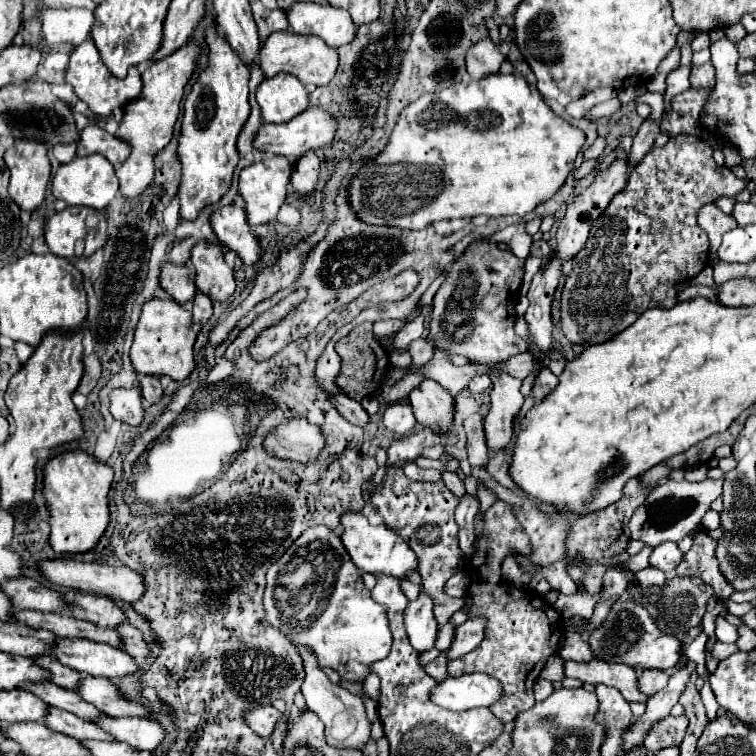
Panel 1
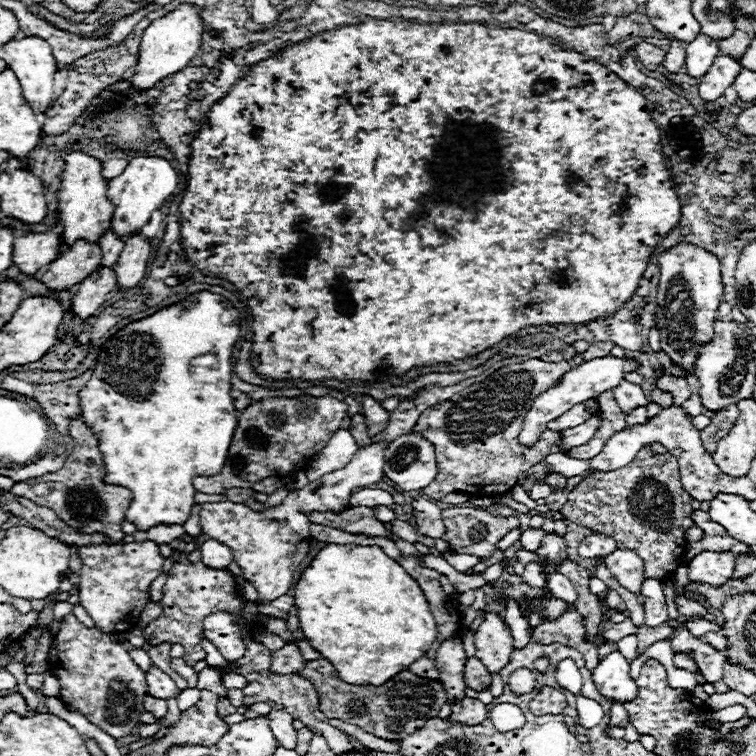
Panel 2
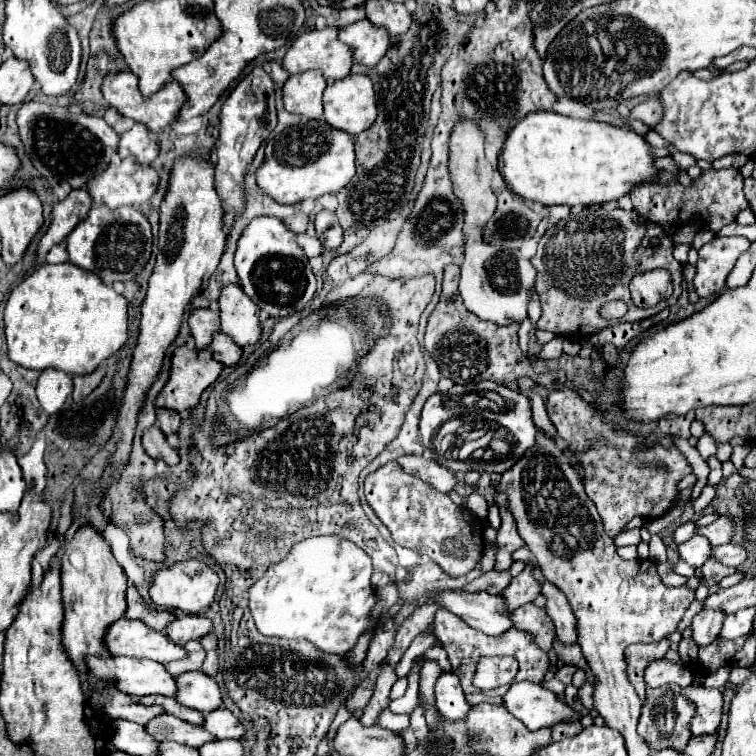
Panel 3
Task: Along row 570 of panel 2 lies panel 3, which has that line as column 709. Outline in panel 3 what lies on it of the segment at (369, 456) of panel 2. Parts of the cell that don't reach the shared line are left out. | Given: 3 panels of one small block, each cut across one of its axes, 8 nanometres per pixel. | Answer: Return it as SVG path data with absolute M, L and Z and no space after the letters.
M742 236L714 238L698 250L698 272L694 276L694 286L698 296L718 296L726 288L726 278L734 268L738 256L750 248L750 240Z

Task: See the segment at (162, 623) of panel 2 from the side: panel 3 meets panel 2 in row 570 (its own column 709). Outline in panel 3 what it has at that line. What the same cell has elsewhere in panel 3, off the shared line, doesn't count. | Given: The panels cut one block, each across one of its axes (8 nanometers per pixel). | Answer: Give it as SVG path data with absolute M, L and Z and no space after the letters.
M736 168L726 170L704 170L700 178L692 180L690 186L682 186L678 182L660 184L660 182L644 182L644 186L636 186L630 198L634 210L652 224L658 224L662 230L670 228L668 234L674 234L680 226L700 220L698 230L718 232L722 226L734 222L736 214L748 208L748 202L742 192L744 178Z

